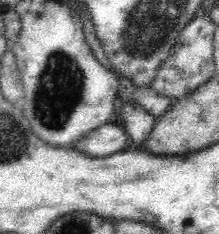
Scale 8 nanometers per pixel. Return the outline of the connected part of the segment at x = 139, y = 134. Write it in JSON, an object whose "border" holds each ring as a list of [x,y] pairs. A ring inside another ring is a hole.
{"border":[[[122,103],[118,115],[123,120],[122,126],[128,138],[141,147],[142,142],[151,134],[156,117],[145,111],[141,105],[133,105],[133,103]]]}

